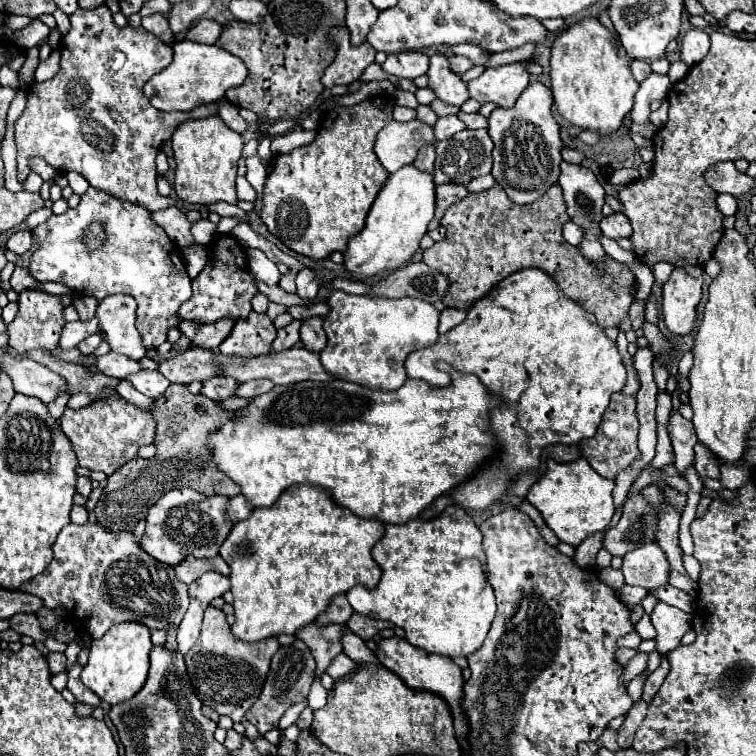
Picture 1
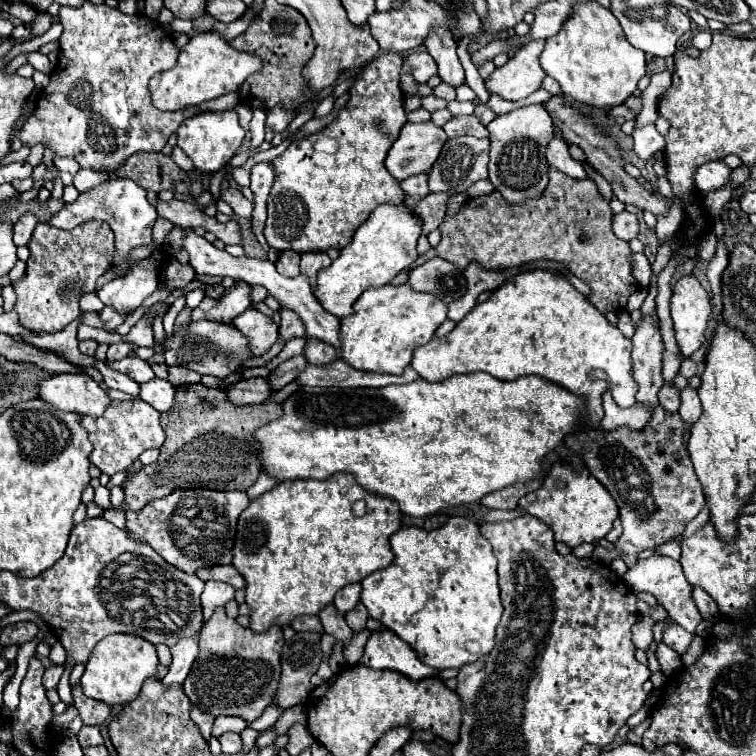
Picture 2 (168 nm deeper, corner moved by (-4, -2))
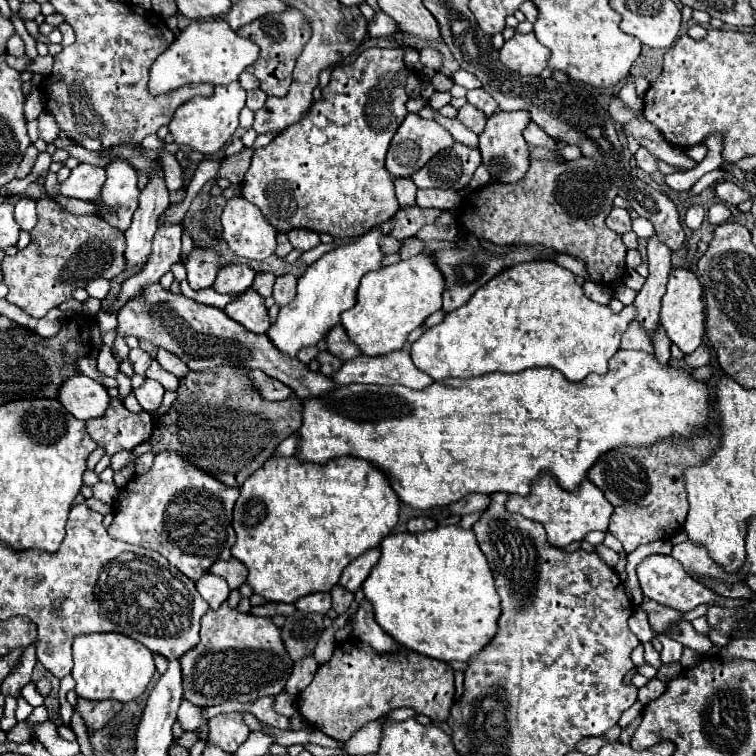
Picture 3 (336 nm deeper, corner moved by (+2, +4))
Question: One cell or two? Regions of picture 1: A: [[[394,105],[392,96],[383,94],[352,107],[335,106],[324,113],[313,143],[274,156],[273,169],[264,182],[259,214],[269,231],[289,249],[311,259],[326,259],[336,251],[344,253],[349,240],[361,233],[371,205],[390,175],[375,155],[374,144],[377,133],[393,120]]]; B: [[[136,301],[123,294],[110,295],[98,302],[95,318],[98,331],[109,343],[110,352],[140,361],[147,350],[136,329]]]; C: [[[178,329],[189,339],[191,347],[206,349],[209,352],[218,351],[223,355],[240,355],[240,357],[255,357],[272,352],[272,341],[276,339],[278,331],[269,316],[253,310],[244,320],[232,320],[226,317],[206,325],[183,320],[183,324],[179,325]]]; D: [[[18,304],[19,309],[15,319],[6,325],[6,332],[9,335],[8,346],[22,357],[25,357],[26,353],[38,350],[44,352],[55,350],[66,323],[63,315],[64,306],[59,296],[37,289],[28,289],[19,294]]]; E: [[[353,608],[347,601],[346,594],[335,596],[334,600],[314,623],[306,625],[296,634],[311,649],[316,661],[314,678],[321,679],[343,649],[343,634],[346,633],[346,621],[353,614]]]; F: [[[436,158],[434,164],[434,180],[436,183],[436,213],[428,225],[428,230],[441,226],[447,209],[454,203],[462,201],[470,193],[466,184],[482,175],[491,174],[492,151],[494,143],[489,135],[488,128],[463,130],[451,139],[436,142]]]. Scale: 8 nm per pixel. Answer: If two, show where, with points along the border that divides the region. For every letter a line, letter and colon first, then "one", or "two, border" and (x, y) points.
A: one
B: one
C: two, border (236, 320), (230, 333), (218, 345), (217, 350)
D: one
E: two, border (314, 623), (321, 627), (332, 623), (345, 624)
F: two, border (465, 184), (447, 182), (436, 185)

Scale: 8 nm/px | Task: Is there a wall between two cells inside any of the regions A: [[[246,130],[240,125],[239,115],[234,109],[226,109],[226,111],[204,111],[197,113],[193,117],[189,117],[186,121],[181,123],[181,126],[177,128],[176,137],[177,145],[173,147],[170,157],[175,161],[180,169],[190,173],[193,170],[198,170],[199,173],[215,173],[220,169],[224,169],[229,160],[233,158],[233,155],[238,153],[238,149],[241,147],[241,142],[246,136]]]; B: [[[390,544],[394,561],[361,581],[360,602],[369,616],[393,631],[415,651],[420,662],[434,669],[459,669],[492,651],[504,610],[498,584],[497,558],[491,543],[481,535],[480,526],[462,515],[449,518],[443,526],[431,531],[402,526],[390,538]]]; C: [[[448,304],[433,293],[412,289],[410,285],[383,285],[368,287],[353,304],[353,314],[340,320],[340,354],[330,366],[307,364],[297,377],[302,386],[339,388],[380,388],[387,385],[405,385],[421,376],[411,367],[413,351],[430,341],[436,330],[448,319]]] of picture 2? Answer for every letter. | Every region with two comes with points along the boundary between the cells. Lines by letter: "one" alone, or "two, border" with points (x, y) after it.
A: two, border (177, 144), (186, 156), (196, 168)
B: one
C: two, border (339, 357), (360, 370), (390, 374), (398, 374), (407, 364), (410, 364)

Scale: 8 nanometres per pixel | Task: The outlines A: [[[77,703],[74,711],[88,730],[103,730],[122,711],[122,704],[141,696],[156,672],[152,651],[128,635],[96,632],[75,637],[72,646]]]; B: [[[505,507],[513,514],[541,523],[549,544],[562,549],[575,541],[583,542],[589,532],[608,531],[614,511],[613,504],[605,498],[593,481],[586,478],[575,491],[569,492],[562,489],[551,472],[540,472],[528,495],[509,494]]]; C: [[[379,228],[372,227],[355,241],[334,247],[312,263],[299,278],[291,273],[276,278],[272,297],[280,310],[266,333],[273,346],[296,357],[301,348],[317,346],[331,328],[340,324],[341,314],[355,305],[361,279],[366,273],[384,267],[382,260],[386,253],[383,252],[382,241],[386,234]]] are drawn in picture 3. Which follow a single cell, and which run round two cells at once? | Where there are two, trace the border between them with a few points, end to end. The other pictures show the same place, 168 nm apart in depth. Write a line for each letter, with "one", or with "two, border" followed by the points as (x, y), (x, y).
A: two, border (78, 696), (92, 700), (113, 699), (119, 700), (122, 703)
B: one
C: two, border (298, 278), (293, 300), (280, 308)

